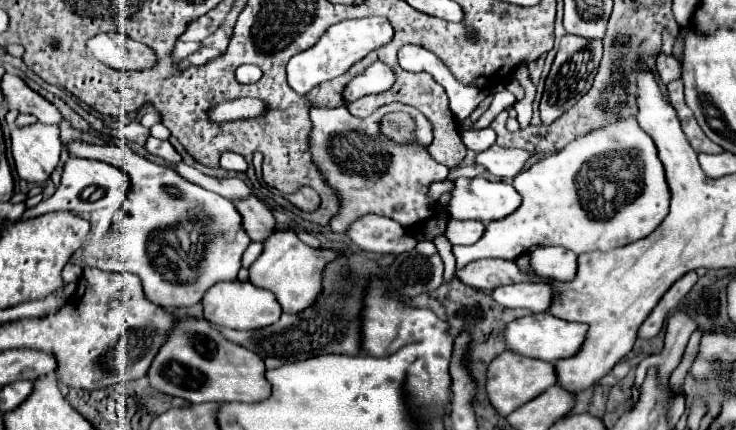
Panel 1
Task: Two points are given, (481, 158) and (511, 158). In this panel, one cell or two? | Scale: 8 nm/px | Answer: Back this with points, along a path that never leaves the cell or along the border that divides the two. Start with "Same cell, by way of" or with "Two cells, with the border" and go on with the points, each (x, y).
Same cell, by way of (496, 157)

